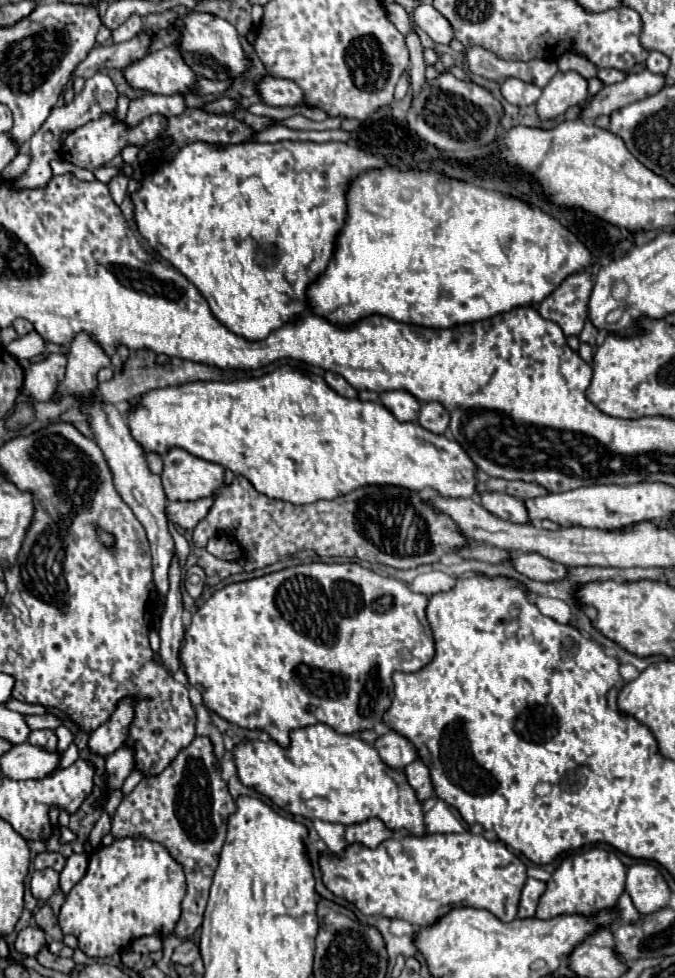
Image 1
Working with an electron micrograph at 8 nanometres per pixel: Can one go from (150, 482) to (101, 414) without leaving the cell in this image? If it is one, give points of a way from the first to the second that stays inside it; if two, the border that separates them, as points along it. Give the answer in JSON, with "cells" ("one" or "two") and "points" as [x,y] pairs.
{"cells":"one","points":[[107,436]]}

